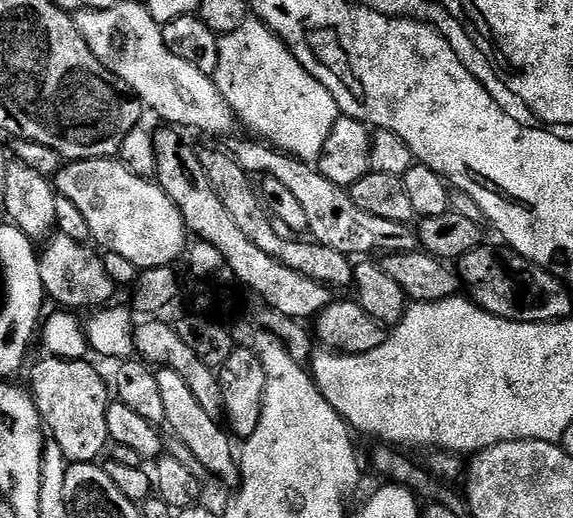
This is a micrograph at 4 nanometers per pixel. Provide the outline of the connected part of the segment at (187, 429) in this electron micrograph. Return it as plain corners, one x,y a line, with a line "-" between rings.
163,367
157,371
157,380
159,381
159,393
162,394
163,400
164,426
170,427
173,430
172,434
191,449
210,476
213,474
219,482
226,483
230,489
236,488
241,481
241,464
238,448
230,432
223,427
221,429
215,416
207,409
203,409
199,401
195,401
195,393
191,393
187,381
183,381
179,373
175,373
170,367

